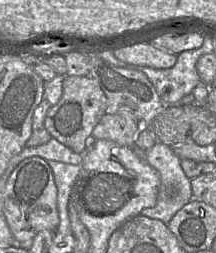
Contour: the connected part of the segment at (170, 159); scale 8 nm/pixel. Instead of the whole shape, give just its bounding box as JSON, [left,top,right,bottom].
[140,141,192,225]

